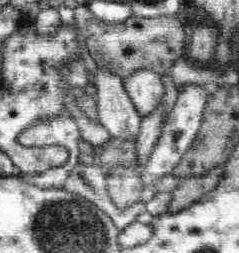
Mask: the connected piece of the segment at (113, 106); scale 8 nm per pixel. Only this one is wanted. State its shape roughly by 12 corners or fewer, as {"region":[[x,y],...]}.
{"region":[[96,68],[99,122],[111,138],[137,138],[142,116],[122,79]]}

